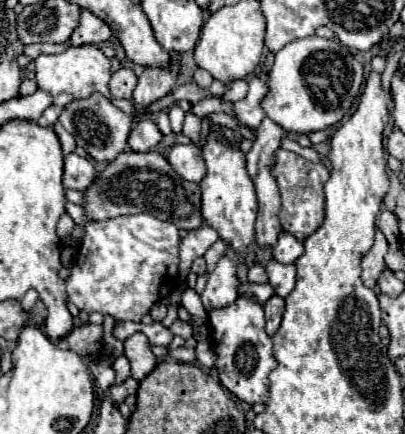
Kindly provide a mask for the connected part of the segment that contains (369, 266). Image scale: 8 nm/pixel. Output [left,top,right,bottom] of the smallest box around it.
[361,229,387,289]

